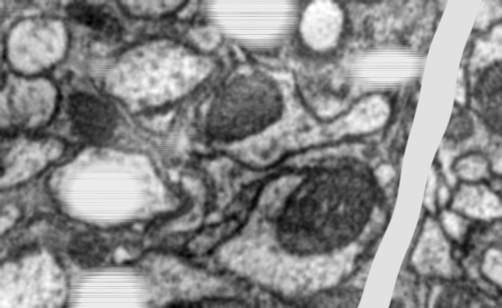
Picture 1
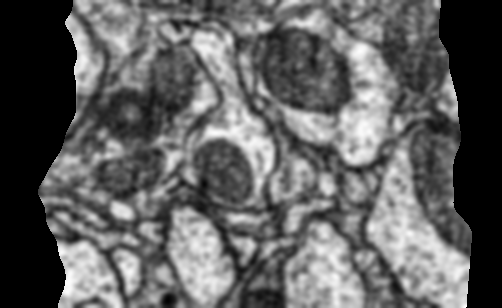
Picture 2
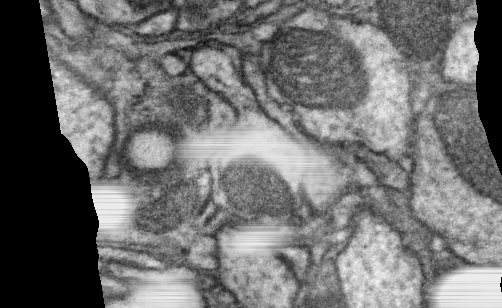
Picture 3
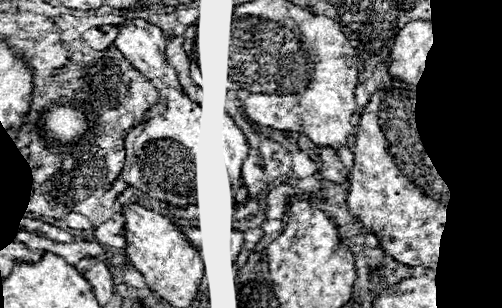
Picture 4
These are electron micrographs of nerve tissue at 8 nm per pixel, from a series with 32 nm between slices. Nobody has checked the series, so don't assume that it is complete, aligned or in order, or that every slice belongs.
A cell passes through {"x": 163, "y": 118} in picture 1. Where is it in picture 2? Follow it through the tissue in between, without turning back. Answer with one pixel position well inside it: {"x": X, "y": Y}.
{"x": 245, "y": 247}

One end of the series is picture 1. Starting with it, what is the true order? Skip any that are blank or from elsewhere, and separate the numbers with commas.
1, 3, 4, 2

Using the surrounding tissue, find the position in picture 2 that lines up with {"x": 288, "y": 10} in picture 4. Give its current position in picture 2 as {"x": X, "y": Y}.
{"x": 335, "y": 30}

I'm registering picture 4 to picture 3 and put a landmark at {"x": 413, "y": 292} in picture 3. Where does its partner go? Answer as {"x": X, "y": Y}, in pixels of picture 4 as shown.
{"x": 343, "y": 288}

